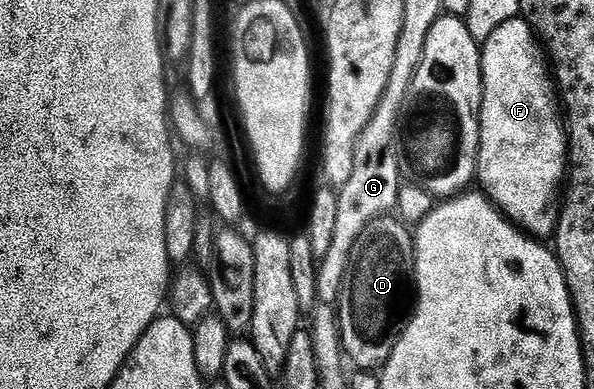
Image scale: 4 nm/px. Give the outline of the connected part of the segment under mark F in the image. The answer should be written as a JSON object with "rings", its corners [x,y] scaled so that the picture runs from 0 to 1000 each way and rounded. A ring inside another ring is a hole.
{"rings":[[[870,46],[847,59],[840,82],[813,105],[810,154],[815,237],[808,275],[808,404],[801,409],[806,481],[864,576],[904,612],[928,609],[943,568],[946,476],[953,463],[960,383],[939,265],[939,226],[926,193],[918,126],[889,54]]]}

